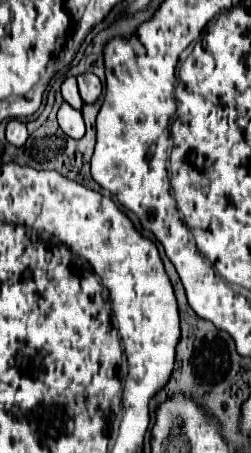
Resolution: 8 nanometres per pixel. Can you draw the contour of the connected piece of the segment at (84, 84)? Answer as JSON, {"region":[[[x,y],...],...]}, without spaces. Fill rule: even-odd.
{"region":[[[79,74],[77,82],[79,82],[79,94],[85,104],[93,104],[101,96],[103,86],[95,74]]]}

